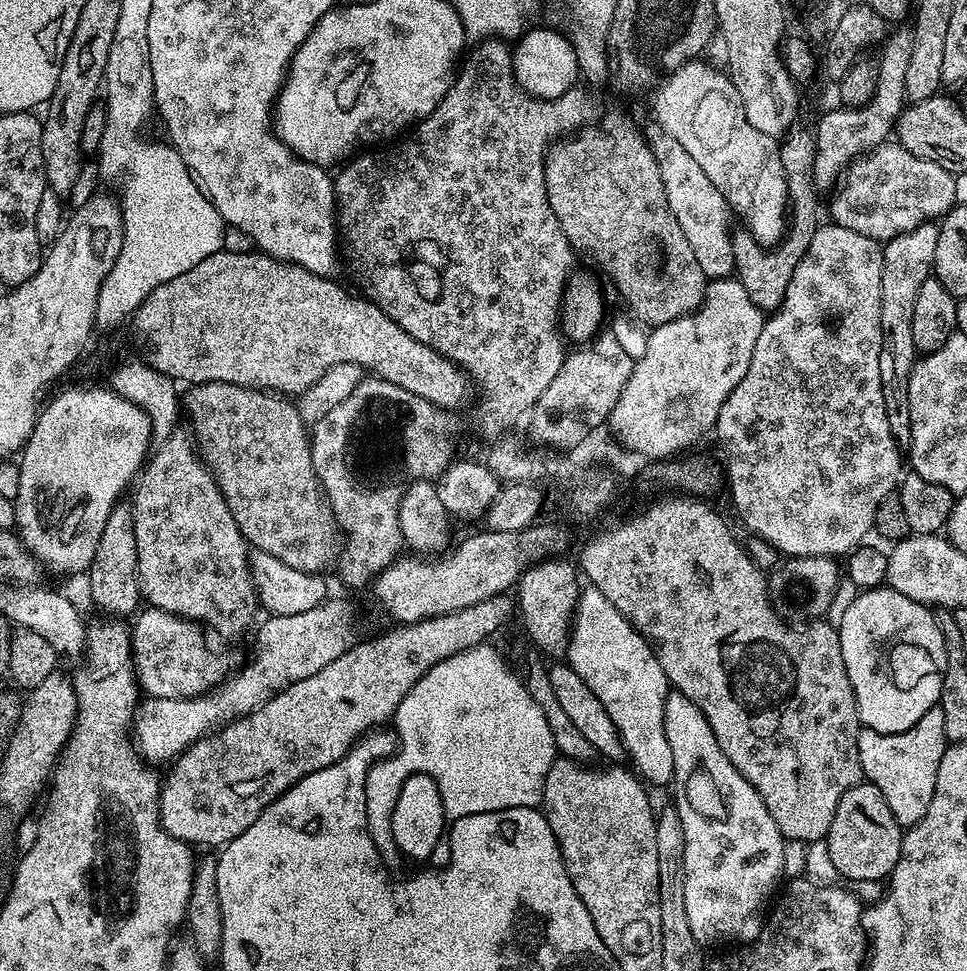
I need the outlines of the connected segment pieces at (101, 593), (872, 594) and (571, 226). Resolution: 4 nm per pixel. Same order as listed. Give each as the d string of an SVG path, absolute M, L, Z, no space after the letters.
M113 507L110 518L100 535L100 541L96 546L92 563L87 569L86 577L88 576L88 588L92 591L92 600L98 607L109 608L110 611L117 612L120 616L130 615L129 617L131 617L137 611L136 603L141 603L142 600L140 579L136 573L138 570L138 542L134 542L134 522L132 521L131 511L127 507L120 507Z
M887 586L870 588L852 596L850 607L846 609L846 614L842 614L838 631L842 662L846 665L846 674L856 695L863 727L875 732L905 732L914 727L931 708L939 705L948 659L940 623L929 605L914 602L906 598L906 594L895 592Z
M616 112L610 113L601 122L600 128L591 128L581 131L575 138L557 139L547 149L544 158L544 177L546 178L548 201L558 218L560 229L564 231L566 238L573 246L580 247L581 244L582 247L589 248L600 259L601 266L612 275L612 280L616 283L617 290L624 295L625 302L632 307L632 312L638 319L649 320L649 325L655 326L665 324L671 320L677 320L679 316L687 316L689 312L695 312L704 303L704 295L708 292L710 279L702 272L702 268L698 266L693 248L690 247L690 243L688 243L685 234L683 234L678 219L671 212L671 206L667 202L666 190L663 188L662 174L659 173L658 162L655 161L651 147L645 140L645 133L639 127L636 129L636 124L630 117L619 116Z

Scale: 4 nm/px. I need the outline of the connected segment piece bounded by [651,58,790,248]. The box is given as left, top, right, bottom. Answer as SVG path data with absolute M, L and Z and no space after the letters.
M697 58L683 64L676 71L667 73L659 81L660 89L652 100L654 120L660 124L666 134L678 140L683 147L706 170L718 190L725 195L731 211L744 219L743 227L764 248L774 248L784 239L790 223L790 201L788 199L788 178L784 173L780 144L766 135L746 114L746 106L730 79L727 71L711 68Z

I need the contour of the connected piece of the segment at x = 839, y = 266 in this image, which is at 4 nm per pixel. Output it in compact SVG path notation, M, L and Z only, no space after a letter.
M835 226L817 227L814 238L810 242L810 246L806 250L806 254L798 262L798 266L794 270L794 278L790 278L790 286L786 288L784 300L780 303L780 307L771 313L765 319L762 326L762 334L758 334L758 342L754 346L754 358L750 358L750 370L746 370L746 378L742 378L742 382L738 382L738 386L734 386L734 390L730 394L730 398L726 398L726 402L722 402L722 410L716 419L714 436L720 439L720 444L724 447L724 452L728 455L728 480L726 476L726 488L732 491L732 504L736 507L738 515L744 519L744 524L753 533L753 537L762 539L772 545L777 551L793 556L831 556L833 558L843 557L852 551L861 543L860 540L867 532L873 531L872 523L874 522L874 514L878 510L880 503L890 495L897 491L898 481L902 475L900 469L900 452L894 434L890 430L890 422L886 418L886 398L882 398L882 374L878 374L878 354L882 354L882 326L880 325L880 287L882 286L882 258L884 257L881 245L870 239L868 236L858 234L854 230L846 230Z

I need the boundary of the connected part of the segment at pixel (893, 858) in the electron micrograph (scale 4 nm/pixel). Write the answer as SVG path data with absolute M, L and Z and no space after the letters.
M861 782L842 794L838 810L834 810L834 822L830 822L826 841L837 877L845 876L848 882L880 882L892 875L904 838L899 822L894 814L890 814L890 806L886 806L886 798L882 798L882 790L873 784Z

